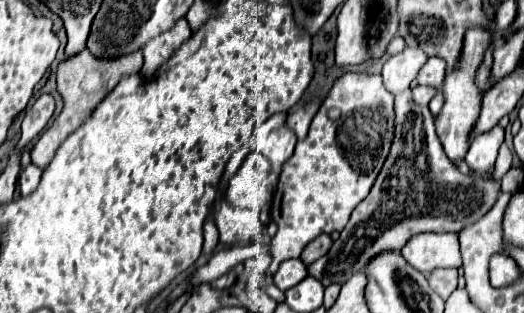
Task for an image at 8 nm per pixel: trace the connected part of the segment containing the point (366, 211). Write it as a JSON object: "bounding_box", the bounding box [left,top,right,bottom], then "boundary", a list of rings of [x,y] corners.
{"bounding_box":[307,90,501,288],"boundary":[[[411,90],[395,96],[395,140],[369,196],[353,210],[339,240],[307,270],[325,288],[343,284],[383,252],[401,248],[421,232],[459,232],[481,220],[501,192],[499,182],[461,174],[445,156],[427,106],[413,102]]]}

